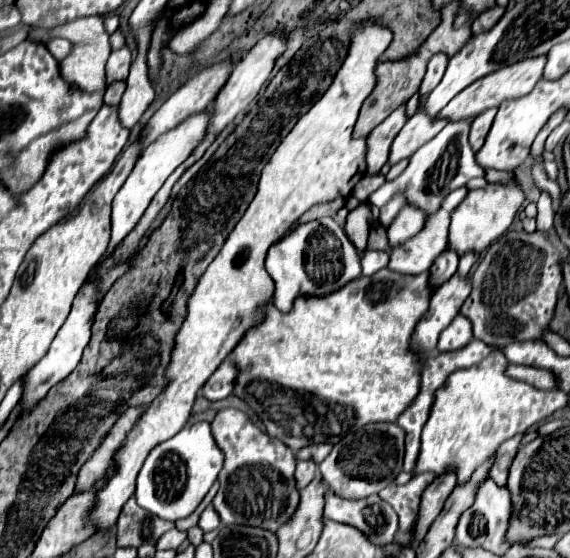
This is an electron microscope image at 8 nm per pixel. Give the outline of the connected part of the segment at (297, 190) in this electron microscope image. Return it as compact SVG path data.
M373 20L359 22L353 28L351 46L347 58L333 78L333 84L313 108L299 118L295 128L285 136L279 148L265 164L259 180L257 194L233 232L227 236L221 252L209 264L201 276L193 296L189 298L189 314L175 338L171 364L167 378L171 384L161 392L157 400L143 406L143 416L135 428L127 434L123 446L115 452L119 470L109 480L107 488L97 496L97 510L89 514L89 520L103 532L111 528L123 504L135 492L135 478L149 456L149 450L163 440L173 438L189 420L191 406L201 386L211 378L219 364L235 350L237 342L265 320L267 302L273 296L273 280L265 272L265 256L271 244L283 238L291 224L301 218L311 206L331 202L337 196L349 196L355 184L365 174L365 138L353 140L351 132L357 122L359 110L365 98L375 86L375 66L379 56L391 44L393 34L389 28L375 24Z

